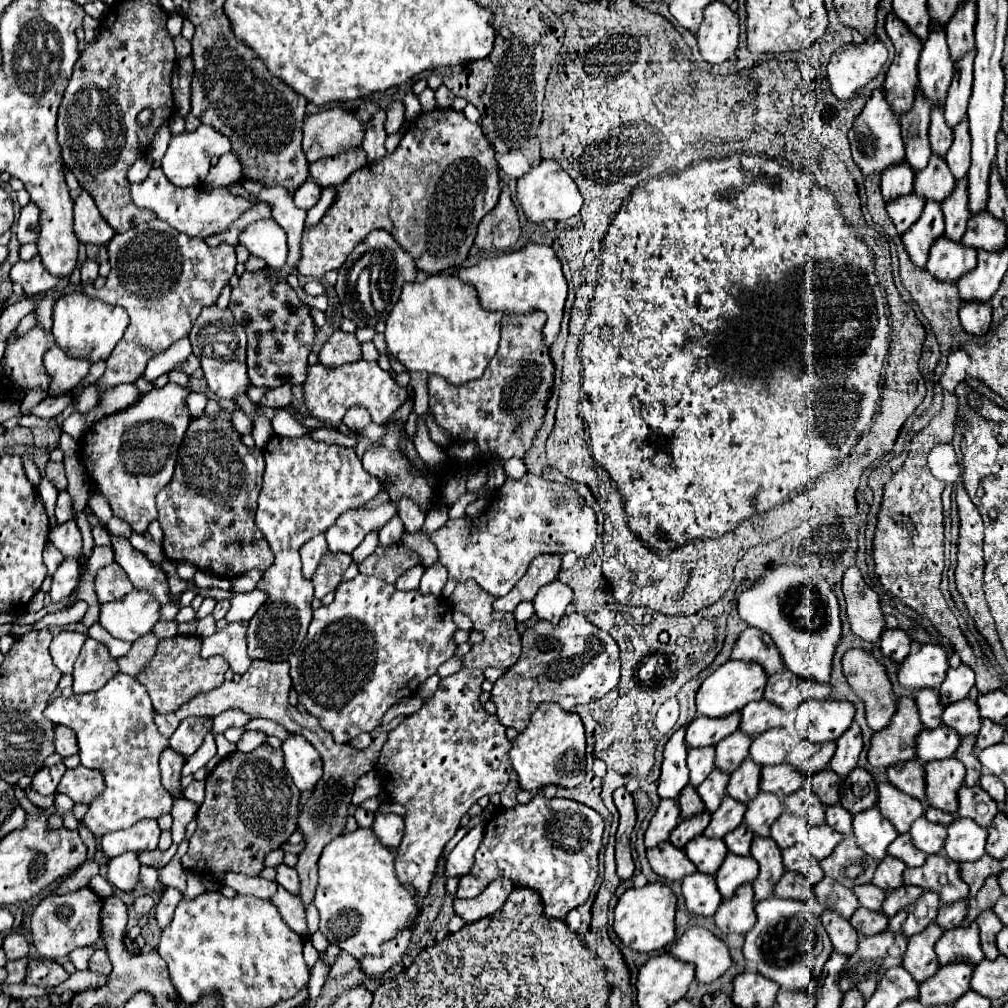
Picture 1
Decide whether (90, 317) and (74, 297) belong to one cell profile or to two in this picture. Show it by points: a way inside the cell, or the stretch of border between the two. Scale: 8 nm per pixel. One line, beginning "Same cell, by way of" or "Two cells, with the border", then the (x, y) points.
Same cell, by way of (88, 317)

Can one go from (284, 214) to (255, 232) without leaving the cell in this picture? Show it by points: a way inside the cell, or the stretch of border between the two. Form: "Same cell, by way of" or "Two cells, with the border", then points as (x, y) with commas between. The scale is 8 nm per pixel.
Two cells, with the border (271, 218), (283, 227), (283, 230), (285, 230), (287, 235), (287, 242), (290, 248), (290, 252), (288, 253), (286, 264)

